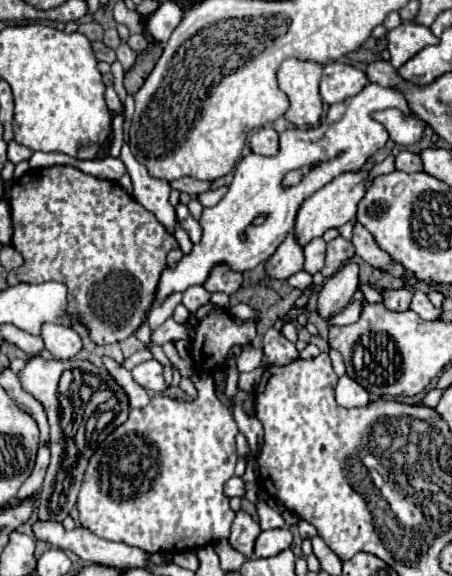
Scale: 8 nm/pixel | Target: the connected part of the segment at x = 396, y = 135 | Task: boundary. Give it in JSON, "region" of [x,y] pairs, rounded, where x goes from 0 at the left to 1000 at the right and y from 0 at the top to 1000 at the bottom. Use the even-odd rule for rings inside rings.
{"region":[[[856,188],[856,191],[830,194],[825,205],[852,219],[852,226],[861,229],[861,243],[869,243],[874,250],[896,250],[896,253],[927,247],[940,229],[940,219],[945,219],[914,194],[896,201],[878,188]]]}

